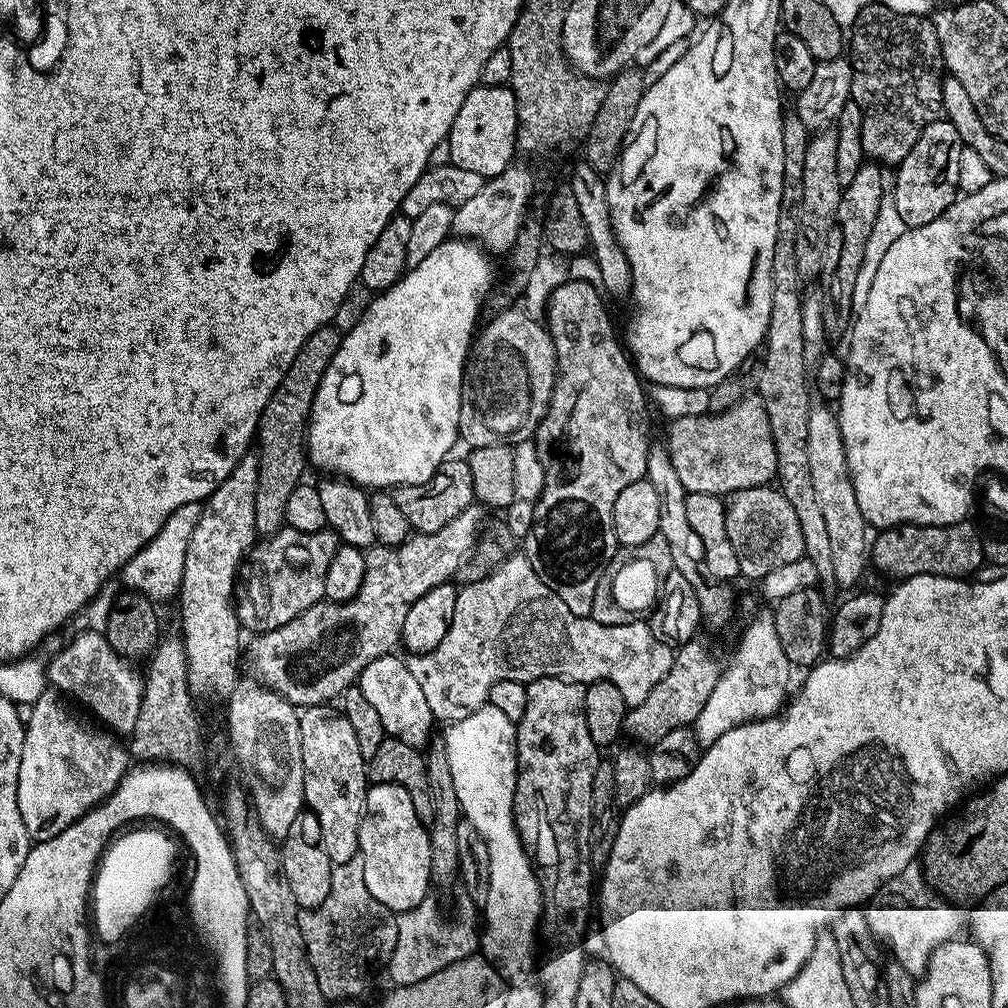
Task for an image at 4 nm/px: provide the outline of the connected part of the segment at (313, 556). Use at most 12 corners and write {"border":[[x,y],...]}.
{"border":[[283,526],[240,565],[241,629],[269,632],[325,599],[331,530]]}

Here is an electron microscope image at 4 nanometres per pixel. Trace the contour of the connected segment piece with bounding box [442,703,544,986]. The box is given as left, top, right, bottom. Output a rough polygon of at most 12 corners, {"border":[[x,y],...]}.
{"border":[[485,703],[442,733],[463,819],[490,854],[482,955],[538,968],[544,907],[514,822],[516,724]]}

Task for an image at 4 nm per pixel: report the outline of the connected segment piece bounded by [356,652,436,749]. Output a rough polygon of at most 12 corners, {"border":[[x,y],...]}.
{"border":[[407,661],[370,662],[356,686],[389,737],[423,749],[436,719]]}

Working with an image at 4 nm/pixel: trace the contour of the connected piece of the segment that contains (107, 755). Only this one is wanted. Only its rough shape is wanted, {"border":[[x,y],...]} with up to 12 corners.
{"border":[[45,690],[26,716],[18,814],[62,834],[119,786],[130,753]]}

